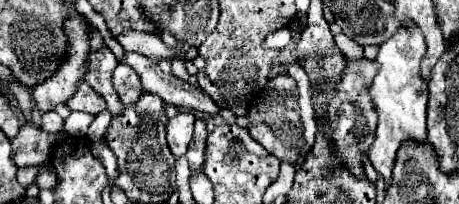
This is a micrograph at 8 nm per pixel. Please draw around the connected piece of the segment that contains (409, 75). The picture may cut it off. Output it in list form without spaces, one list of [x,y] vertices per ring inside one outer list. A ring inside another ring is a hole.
[[[410,19],[388,41],[384,41],[378,47],[376,63],[380,65],[380,71],[376,73],[374,83],[370,87],[372,103],[378,113],[378,127],[376,127],[368,157],[374,169],[384,177],[386,183],[392,181],[392,167],[394,167],[394,159],[396,159],[396,151],[400,143],[408,137],[426,141],[428,91],[426,91],[426,83],[420,77],[422,55],[424,55],[424,37]]]

